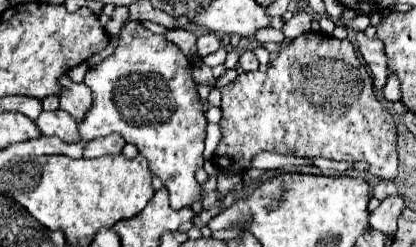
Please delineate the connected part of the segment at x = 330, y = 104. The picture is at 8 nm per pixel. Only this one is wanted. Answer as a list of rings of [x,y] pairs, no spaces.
[[[302,34],[284,46],[266,72],[244,72],[222,88],[222,140],[214,164],[226,174],[242,174],[260,152],[306,158],[368,162],[370,174],[394,180],[398,174],[396,124],[376,100],[372,78],[348,40]]]

